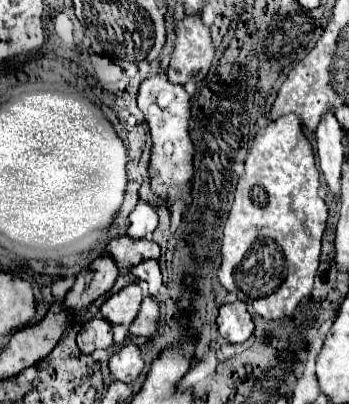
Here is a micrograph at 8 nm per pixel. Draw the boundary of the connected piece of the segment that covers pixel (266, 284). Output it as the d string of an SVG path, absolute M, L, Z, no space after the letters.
M296 115L278 117L262 133L256 135L250 155L244 161L244 175L240 175L234 203L224 225L222 239L222 265L218 269L218 281L226 291L238 295L254 313L264 319L282 319L292 315L298 303L310 295L314 275L320 263L320 241L326 229L328 207L318 195L320 171L316 167L314 147L302 131L302 123Z

